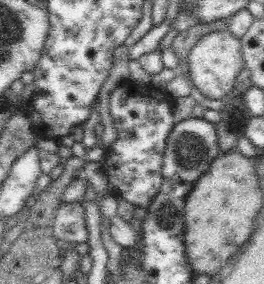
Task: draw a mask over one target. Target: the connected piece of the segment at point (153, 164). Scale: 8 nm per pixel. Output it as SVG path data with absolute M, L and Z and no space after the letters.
M132 81L121 83L110 95L110 114L113 118L113 125L117 130L117 140L106 149L101 160L102 171L107 176L108 183L113 185L113 189L118 197L123 198L128 203L132 203L141 209L147 209L153 198L161 189L163 182L163 160L167 138L175 125L171 107L168 105L157 105L151 100L151 91L147 87L140 86Z

